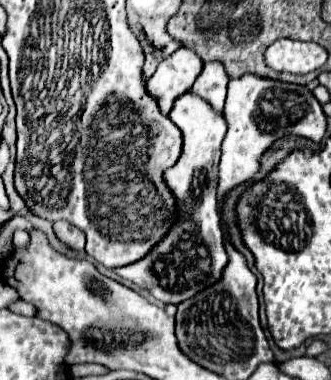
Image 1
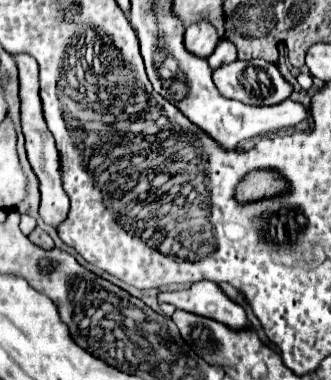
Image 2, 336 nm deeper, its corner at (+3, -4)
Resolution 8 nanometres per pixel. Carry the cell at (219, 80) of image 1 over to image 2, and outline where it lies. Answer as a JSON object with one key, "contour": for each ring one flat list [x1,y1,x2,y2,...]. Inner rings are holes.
{"contour":[[220,40,214,54,208,58,208,64,210,64,212,70,216,70,216,68,220,68,224,64,230,64,234,60,236,60,236,46,228,40]]}

